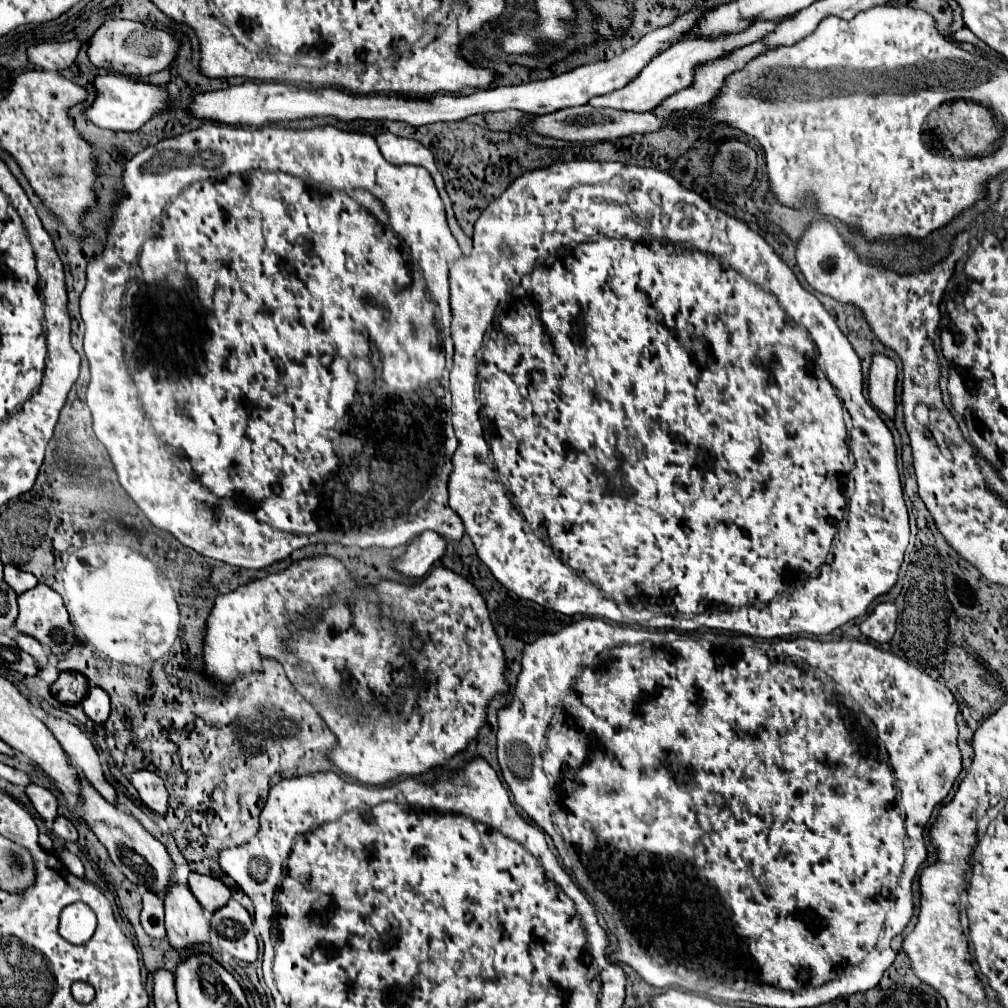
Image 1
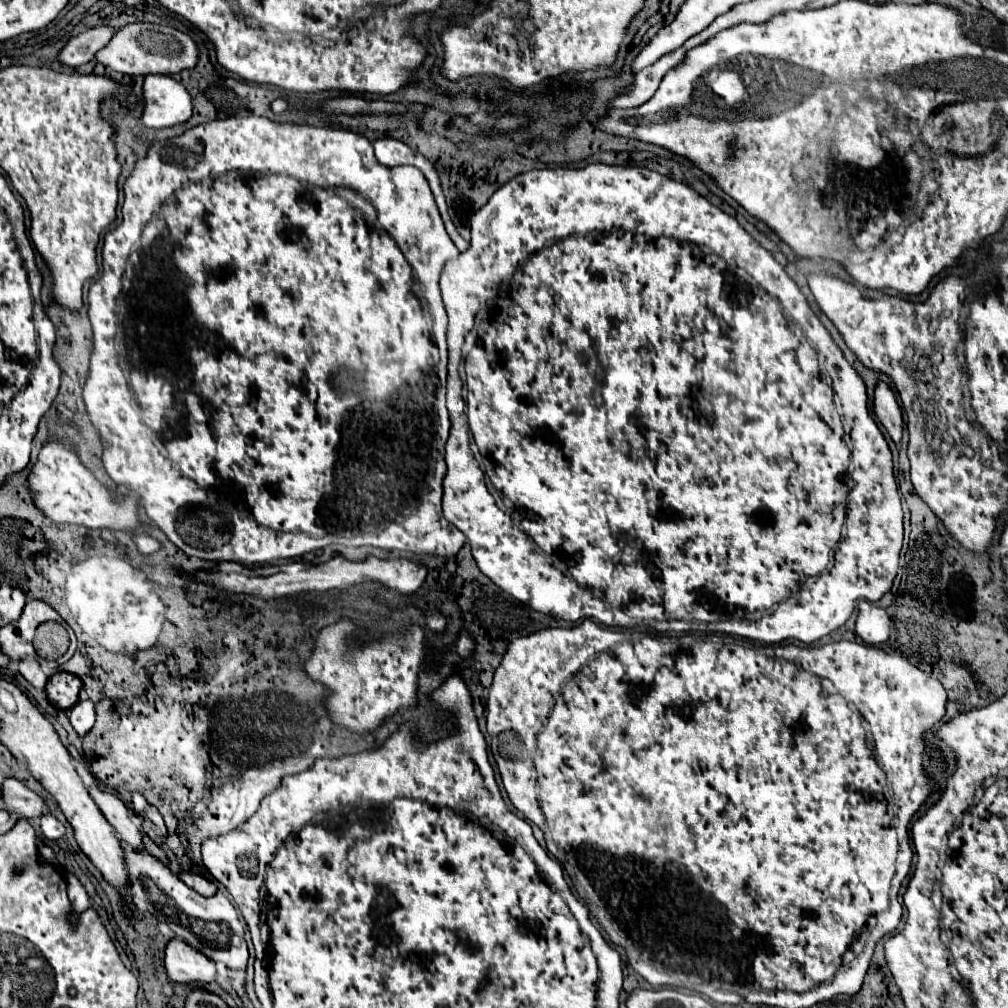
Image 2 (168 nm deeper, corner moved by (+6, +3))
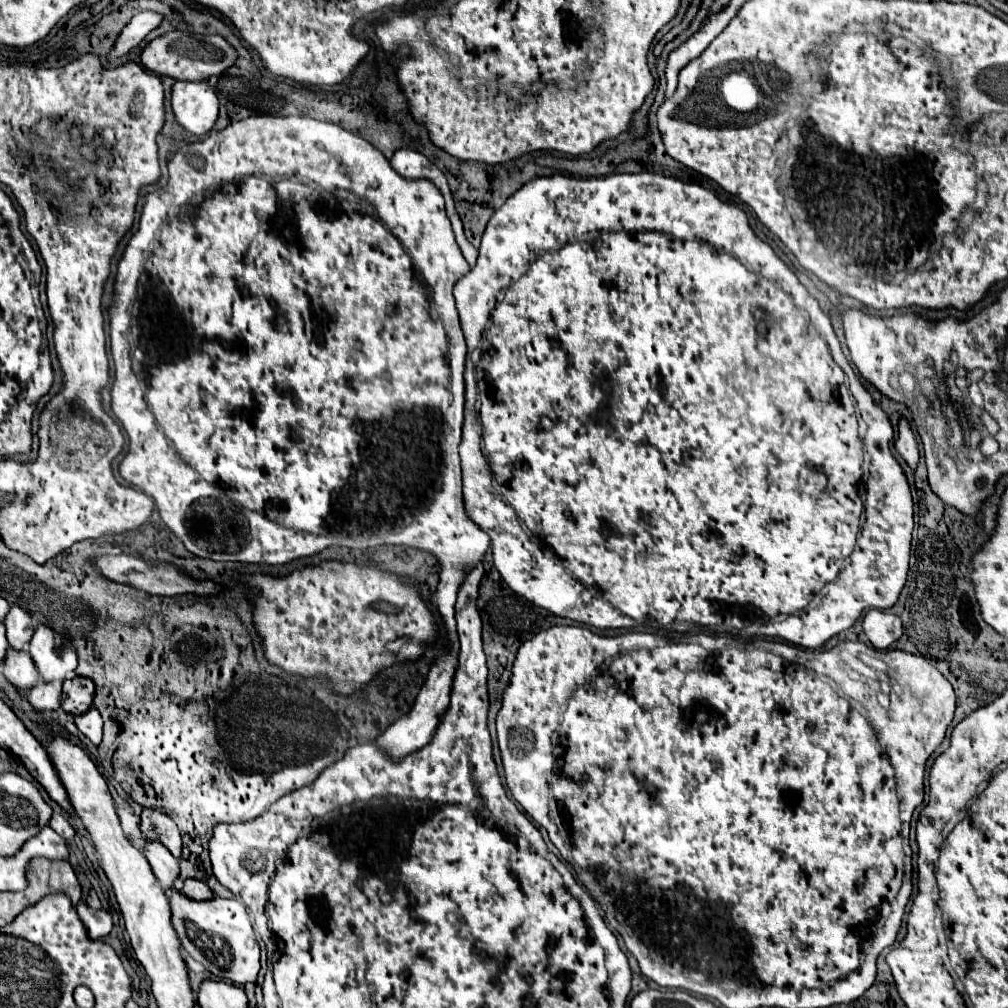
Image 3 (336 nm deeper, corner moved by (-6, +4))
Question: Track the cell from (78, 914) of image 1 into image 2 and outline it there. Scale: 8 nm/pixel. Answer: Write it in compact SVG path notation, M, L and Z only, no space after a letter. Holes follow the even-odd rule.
M66 873L66 883L68 883L68 899L72 901L72 914L69 918L75 922L82 911L92 907L92 903L90 903L90 897L88 897L86 889L82 887L82 883L78 881L76 875Z

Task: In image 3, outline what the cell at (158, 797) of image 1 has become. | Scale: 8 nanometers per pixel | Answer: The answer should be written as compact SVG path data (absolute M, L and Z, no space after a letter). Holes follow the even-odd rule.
M144 810L148 812L148 820L152 824L140 824L142 826L142 832L150 838L150 840L158 840L162 842L170 852L172 856L180 858L180 852L182 852L182 840L180 840L180 834L176 834L176 824L162 812L154 812L154 810Z

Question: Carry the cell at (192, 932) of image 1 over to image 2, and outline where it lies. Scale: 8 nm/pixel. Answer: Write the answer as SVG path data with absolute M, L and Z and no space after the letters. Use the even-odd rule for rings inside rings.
M176 937L166 947L164 963L168 977L176 983L190 987L208 987L208 983L216 981L214 963L196 949L190 949L190 945L176 941Z

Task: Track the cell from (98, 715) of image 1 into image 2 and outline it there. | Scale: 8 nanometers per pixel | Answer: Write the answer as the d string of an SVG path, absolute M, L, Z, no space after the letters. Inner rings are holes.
M86 699L86 701L78 701L78 705L74 705L70 711L68 711L68 719L74 727L74 731L84 737L92 727L94 727L94 705Z

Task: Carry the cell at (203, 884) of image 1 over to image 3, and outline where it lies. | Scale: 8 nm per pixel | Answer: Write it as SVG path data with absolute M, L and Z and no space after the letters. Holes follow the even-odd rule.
M190 878L190 880L184 882L182 892L186 896L194 898L194 900L210 900L210 898L214 898L214 892L202 880L194 880L194 878Z

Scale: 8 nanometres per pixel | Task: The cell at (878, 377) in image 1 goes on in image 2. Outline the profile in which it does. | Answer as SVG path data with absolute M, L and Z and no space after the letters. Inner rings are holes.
M878 383L874 391L874 413L892 437L892 441L898 445L902 439L902 411L896 403L894 393L884 383Z

